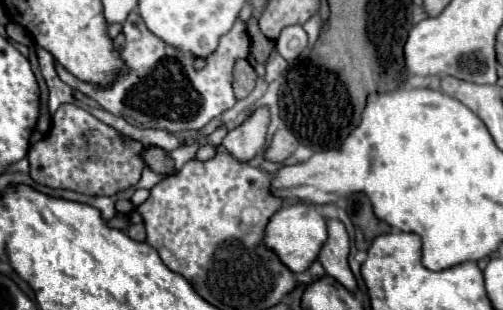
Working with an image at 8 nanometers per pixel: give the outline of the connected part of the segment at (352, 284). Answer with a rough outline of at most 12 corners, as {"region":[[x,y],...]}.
{"region":[[327,219],[329,237],[319,251],[325,273],[349,291],[349,235],[339,219]]}

